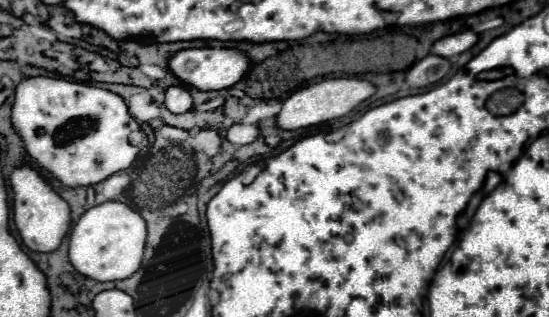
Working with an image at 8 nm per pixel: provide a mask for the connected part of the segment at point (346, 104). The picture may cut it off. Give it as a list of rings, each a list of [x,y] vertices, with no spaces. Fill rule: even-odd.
[[[330,77],[324,81],[316,81],[304,89],[298,89],[284,101],[282,111],[278,113],[278,125],[282,129],[300,129],[300,127],[318,125],[330,119],[338,119],[348,111],[352,111],[362,101],[366,101],[368,97],[372,97],[374,93],[376,93],[374,83],[362,77]]]

